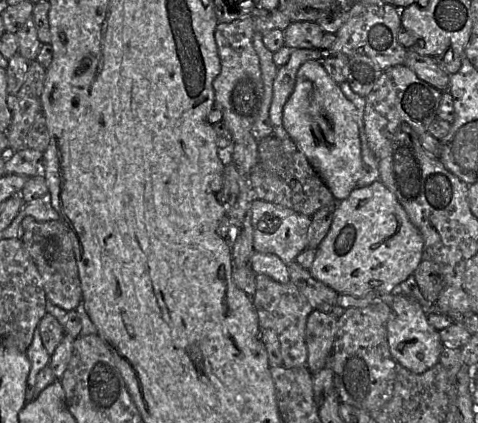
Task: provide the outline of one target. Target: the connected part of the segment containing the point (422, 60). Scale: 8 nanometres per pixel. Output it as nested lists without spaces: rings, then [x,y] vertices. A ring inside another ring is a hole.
[[[408,49],[403,65],[439,91],[448,90],[450,75],[439,66],[434,57],[422,56],[412,49]]]

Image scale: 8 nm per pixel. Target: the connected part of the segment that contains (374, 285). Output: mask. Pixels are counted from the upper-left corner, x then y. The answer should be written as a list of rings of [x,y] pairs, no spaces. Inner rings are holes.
[[[377,180],[369,186],[356,187],[348,198],[338,201],[330,230],[316,249],[310,273],[339,294],[360,297],[371,291],[393,293],[423,260],[423,248],[424,238],[419,229],[410,221],[396,195]]]

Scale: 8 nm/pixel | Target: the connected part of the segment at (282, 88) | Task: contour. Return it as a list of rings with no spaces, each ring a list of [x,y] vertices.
[[[294,49],[291,51],[288,62],[278,67],[273,83],[273,97],[269,116],[274,135],[280,139],[291,139],[283,125],[283,109],[289,96],[292,94],[296,82],[296,75],[300,66],[308,60],[322,58],[317,49]]]

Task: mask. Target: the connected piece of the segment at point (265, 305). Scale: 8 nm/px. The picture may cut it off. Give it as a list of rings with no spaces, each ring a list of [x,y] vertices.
[[[256,274],[256,290],[251,298],[258,315],[259,327],[274,330],[278,334],[283,366],[286,368],[307,366],[306,324],[314,310],[308,299],[293,282],[279,283],[264,274]]]

